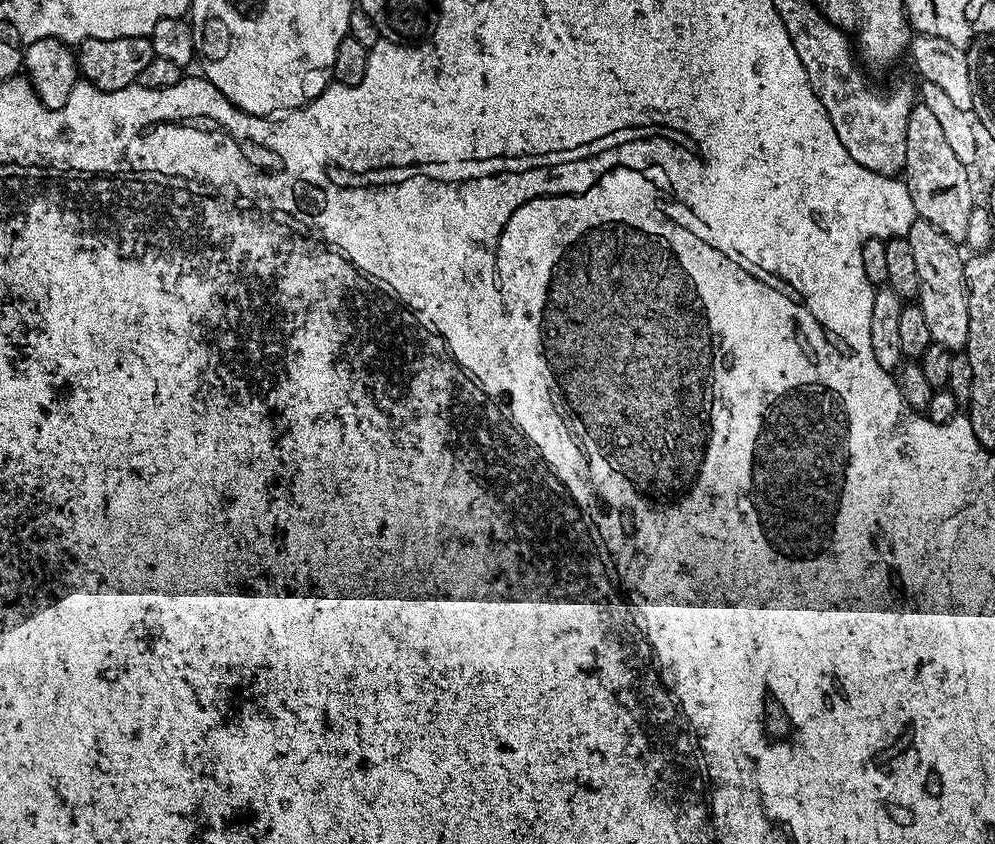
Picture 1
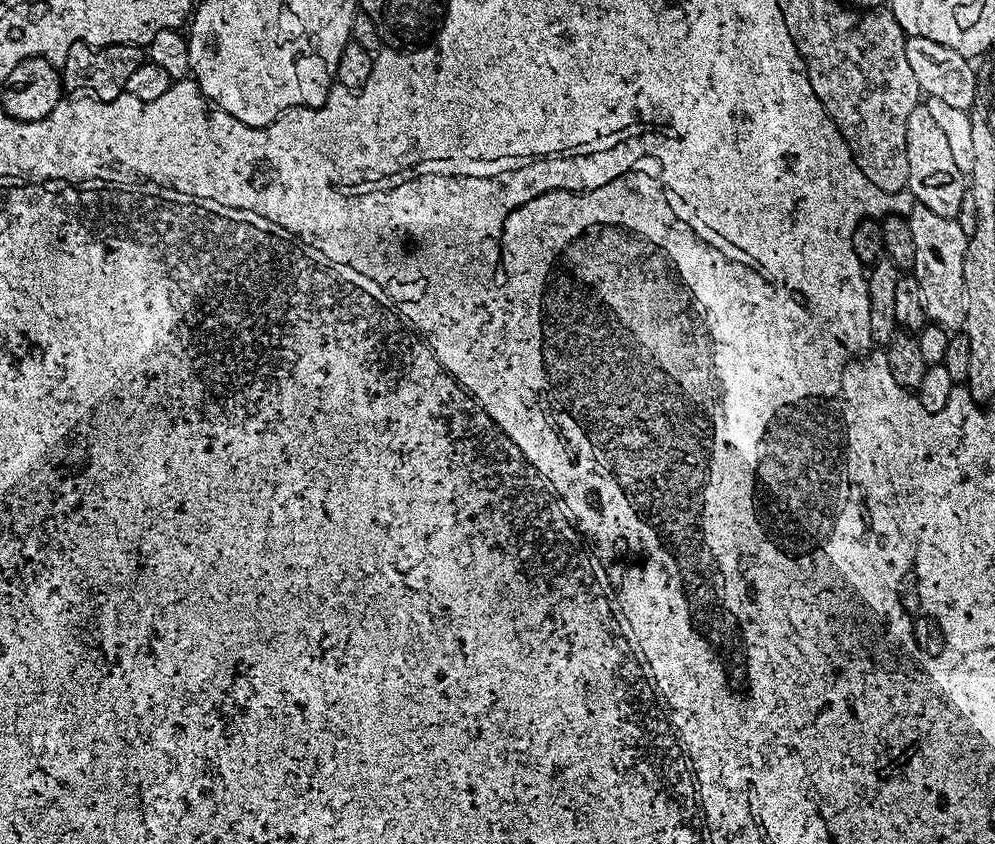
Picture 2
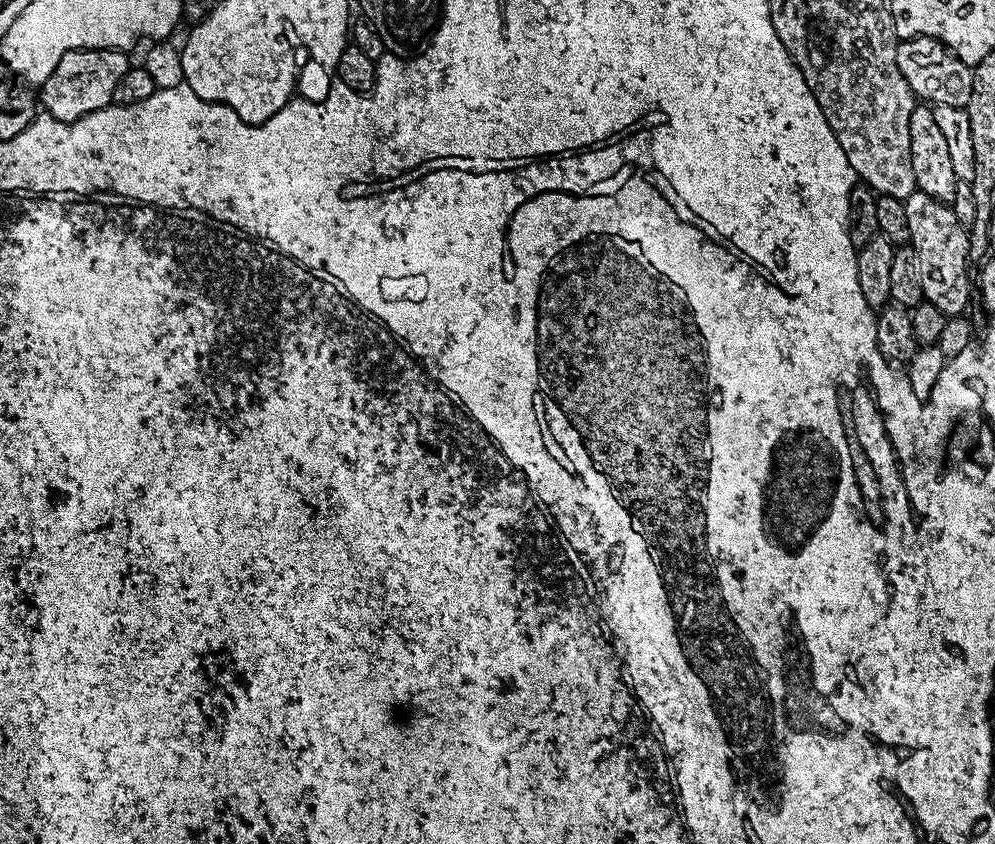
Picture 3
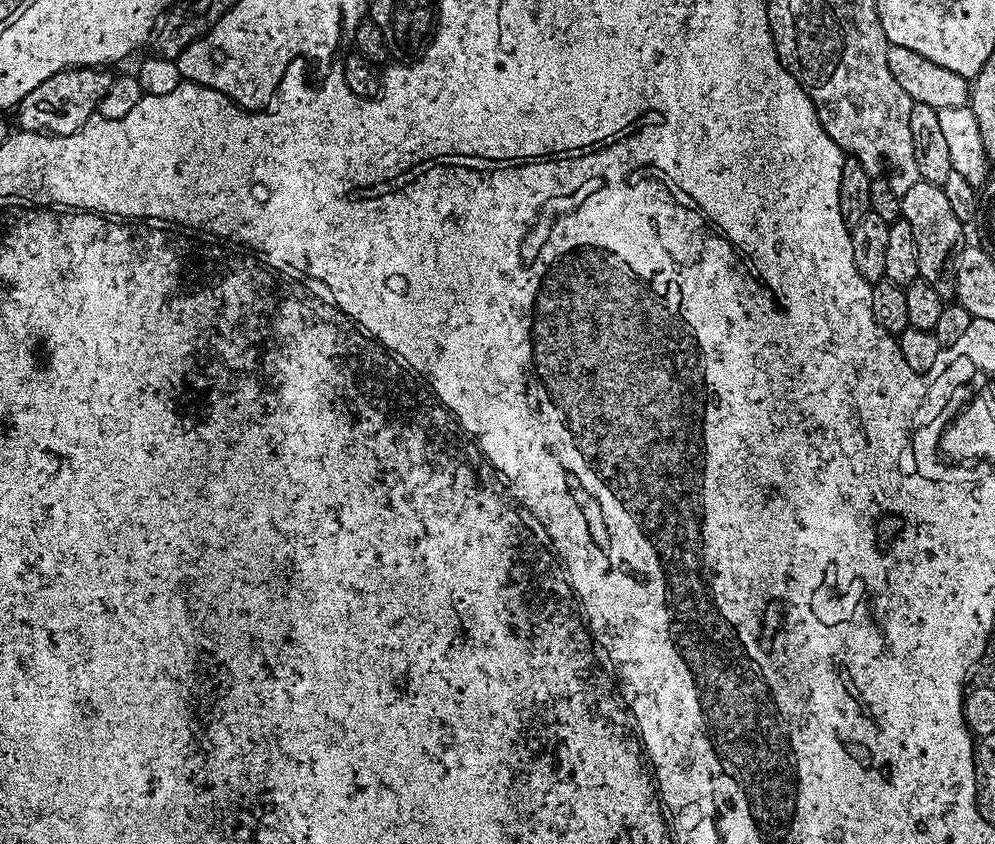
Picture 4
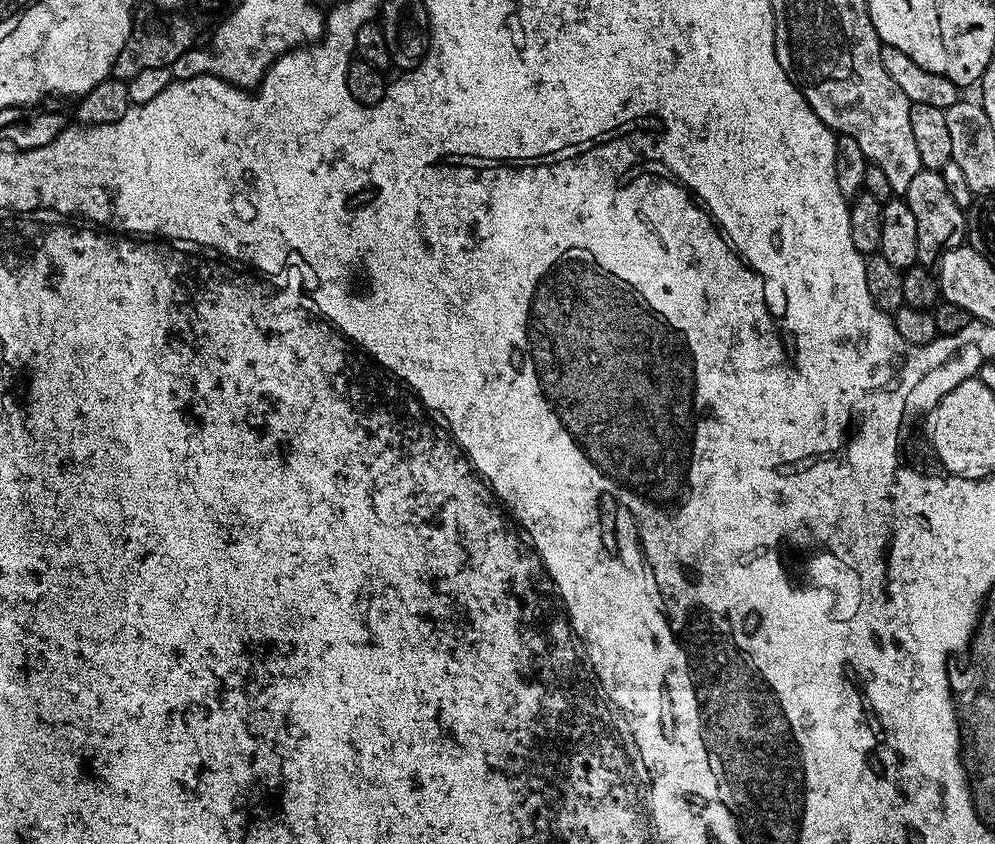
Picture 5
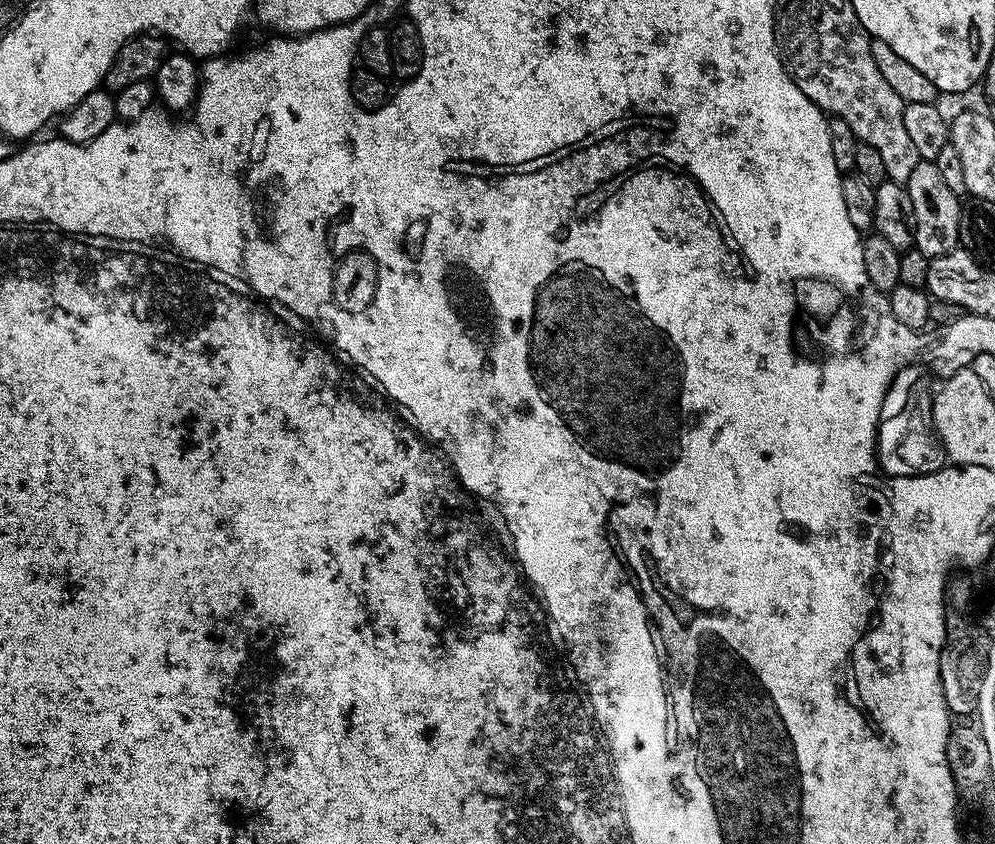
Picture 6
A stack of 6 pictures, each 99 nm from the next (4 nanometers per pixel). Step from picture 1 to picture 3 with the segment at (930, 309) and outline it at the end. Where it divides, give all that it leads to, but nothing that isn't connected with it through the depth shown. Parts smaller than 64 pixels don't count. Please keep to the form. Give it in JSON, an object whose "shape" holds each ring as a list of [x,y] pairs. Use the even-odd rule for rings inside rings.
{"shape":[[[919,190],[911,192],[904,201],[906,222],[912,235],[910,246],[918,254],[918,274],[922,277],[922,294],[942,314],[962,316],[969,310],[968,299],[973,299],[974,284],[968,281],[968,233],[969,229],[955,216],[955,210],[943,200],[930,198]]]}

